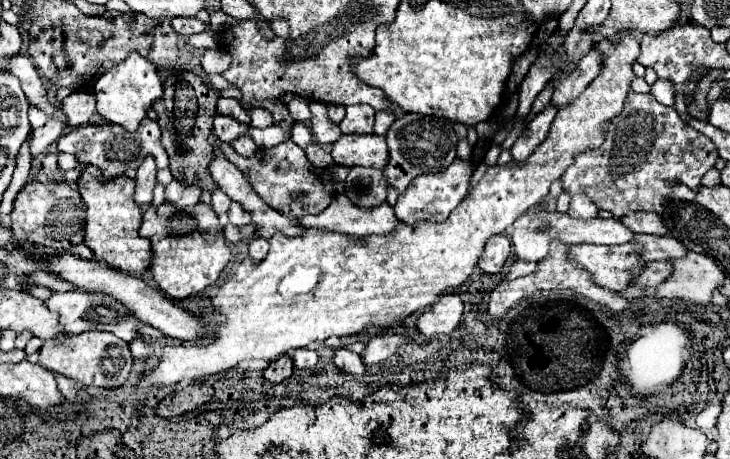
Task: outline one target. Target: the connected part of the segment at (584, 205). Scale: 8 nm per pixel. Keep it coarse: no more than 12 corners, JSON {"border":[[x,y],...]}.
{"border":[[572,196],[568,214],[588,220],[598,216],[586,196]]}

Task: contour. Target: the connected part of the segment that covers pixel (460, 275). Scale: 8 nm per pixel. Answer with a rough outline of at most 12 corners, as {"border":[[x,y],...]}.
{"border":[[630,32],[524,164],[440,224],[270,238],[212,298],[214,342],[166,346],[138,390],[390,326],[466,282],[488,238],[602,146]]}

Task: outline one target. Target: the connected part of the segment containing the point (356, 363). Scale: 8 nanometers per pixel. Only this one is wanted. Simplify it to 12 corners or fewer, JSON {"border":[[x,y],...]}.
{"border":[[348,348],[336,350],[334,364],[348,374],[364,374],[364,360]]}

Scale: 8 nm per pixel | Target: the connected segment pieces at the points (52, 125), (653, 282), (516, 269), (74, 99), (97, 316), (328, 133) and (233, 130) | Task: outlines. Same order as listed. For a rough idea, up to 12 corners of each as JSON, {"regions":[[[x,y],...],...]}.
{"regions":[[[48,120],[32,130],[32,160],[62,136],[64,124]],[[648,262],[632,286],[656,288],[672,276],[672,264]],[[514,260],[504,282],[532,274],[536,264]],[[92,92],[62,100],[70,126],[88,124],[96,114]],[[56,292],[48,310],[64,330],[112,332],[132,342],[144,326],[102,292]],[[310,102],[310,130],[318,144],[334,144],[342,134],[328,120],[326,104]],[[214,114],[214,134],[222,142],[242,136],[248,126]]]}

